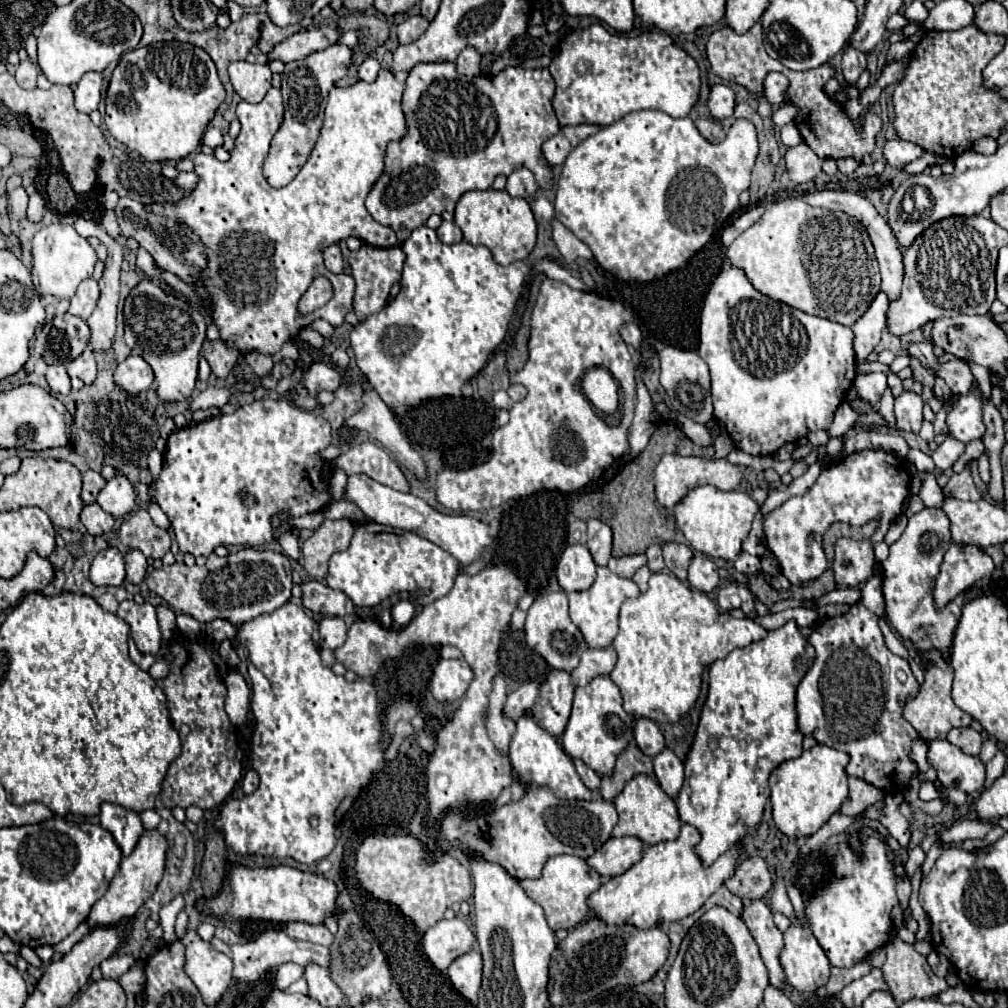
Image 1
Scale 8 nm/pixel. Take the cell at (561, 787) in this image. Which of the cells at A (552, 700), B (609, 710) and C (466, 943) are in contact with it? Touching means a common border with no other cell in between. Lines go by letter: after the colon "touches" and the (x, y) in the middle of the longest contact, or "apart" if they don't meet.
A: touches (540, 726)
B: touches (563, 751)
C: apart

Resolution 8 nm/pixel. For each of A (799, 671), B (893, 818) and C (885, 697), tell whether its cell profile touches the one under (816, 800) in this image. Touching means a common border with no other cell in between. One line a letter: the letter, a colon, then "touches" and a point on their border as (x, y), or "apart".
A: touches (775, 768)
B: apart
C: touches (839, 750)

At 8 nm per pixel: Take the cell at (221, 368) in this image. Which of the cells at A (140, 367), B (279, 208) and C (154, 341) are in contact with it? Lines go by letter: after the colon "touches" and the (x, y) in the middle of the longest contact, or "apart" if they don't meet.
A: apart
B: touches (230, 347)
C: touches (201, 347)

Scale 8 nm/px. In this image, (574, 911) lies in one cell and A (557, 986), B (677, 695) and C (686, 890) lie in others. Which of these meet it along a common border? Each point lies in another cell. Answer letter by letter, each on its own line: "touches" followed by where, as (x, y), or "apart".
A: touches (578, 924)
B: apart
C: touches (592, 894)

